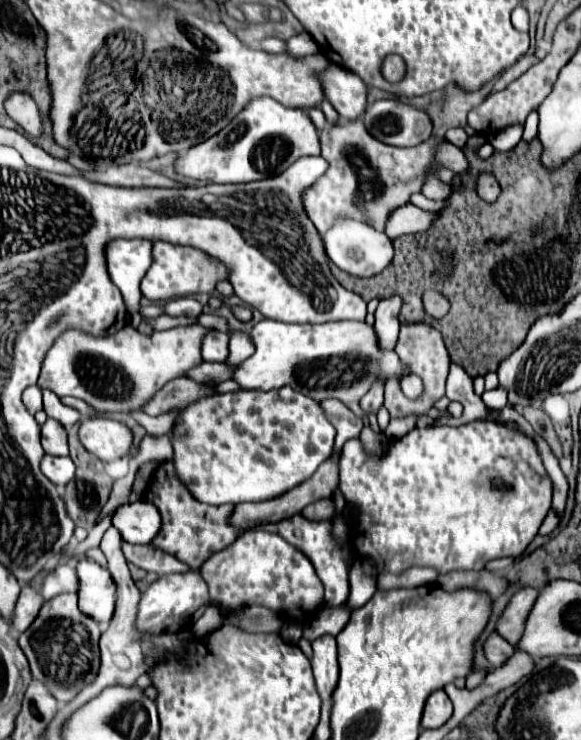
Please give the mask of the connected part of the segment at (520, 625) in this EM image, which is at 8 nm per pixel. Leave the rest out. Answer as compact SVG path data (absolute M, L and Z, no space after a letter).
M524 587L512 597L506 611L502 613L498 621L498 633L512 645L518 645L518 639L522 639L526 615L530 615L530 607L534 607L536 597L538 597L536 589Z

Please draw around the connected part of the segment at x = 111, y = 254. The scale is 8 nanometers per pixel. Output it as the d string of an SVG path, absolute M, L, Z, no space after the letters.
M114 239L106 247L108 273L112 283L126 299L128 321L138 327L140 315L140 281L152 265L152 241L148 239Z

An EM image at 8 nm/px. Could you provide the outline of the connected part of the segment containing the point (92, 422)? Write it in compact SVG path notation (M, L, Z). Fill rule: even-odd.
M94 417L82 421L80 443L98 459L110 463L128 455L132 445L132 431L120 421Z

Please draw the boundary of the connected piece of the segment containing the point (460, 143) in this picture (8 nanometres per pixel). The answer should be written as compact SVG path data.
M456 127L456 129L450 129L448 133L446 133L446 139L450 141L450 143L454 143L456 147L464 147L466 145L466 139L468 139L468 135L466 135L466 131L462 129L462 127Z

